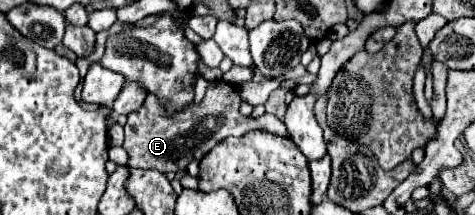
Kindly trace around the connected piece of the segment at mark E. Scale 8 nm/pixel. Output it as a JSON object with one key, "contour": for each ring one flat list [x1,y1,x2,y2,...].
{"contour":[[213,81,207,87,205,99,201,105,189,105,185,111,179,111,173,117,167,117,165,111,161,111,161,105,153,95,145,99,139,111,127,117,125,125,125,143,123,149,129,153,129,167,141,167,141,169,155,169,161,173,179,173,185,171,191,161,201,161,219,141,223,141,229,135,241,137,253,129,263,129,269,133,275,133,279,137,289,137,285,123,279,121,275,115,265,113,263,117,249,119,239,113,241,97,235,91,233,85,223,81]]}

